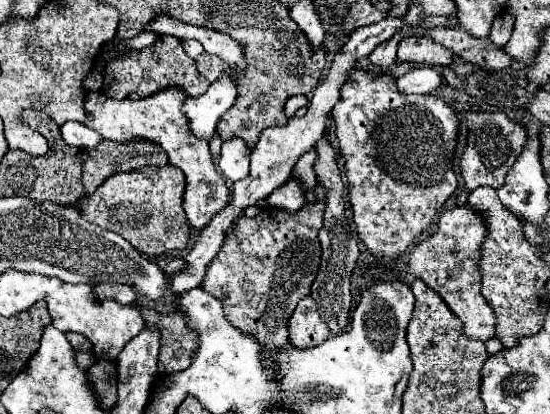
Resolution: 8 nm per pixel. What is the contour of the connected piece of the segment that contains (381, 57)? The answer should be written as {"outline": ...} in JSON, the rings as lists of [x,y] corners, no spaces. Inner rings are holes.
{"outline":[[[400,32],[396,34],[394,38],[390,38],[388,42],[376,46],[376,50],[370,54],[370,62],[376,64],[380,70],[388,70],[394,62],[396,62],[396,44],[400,38],[406,38],[406,36],[412,36],[412,32]]]}

